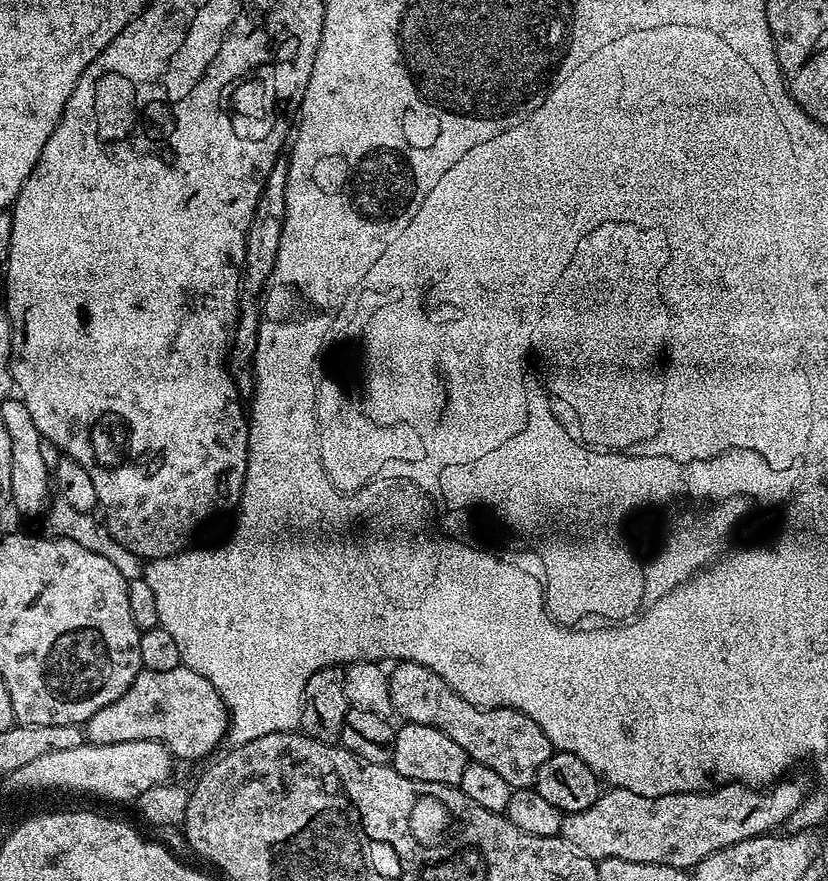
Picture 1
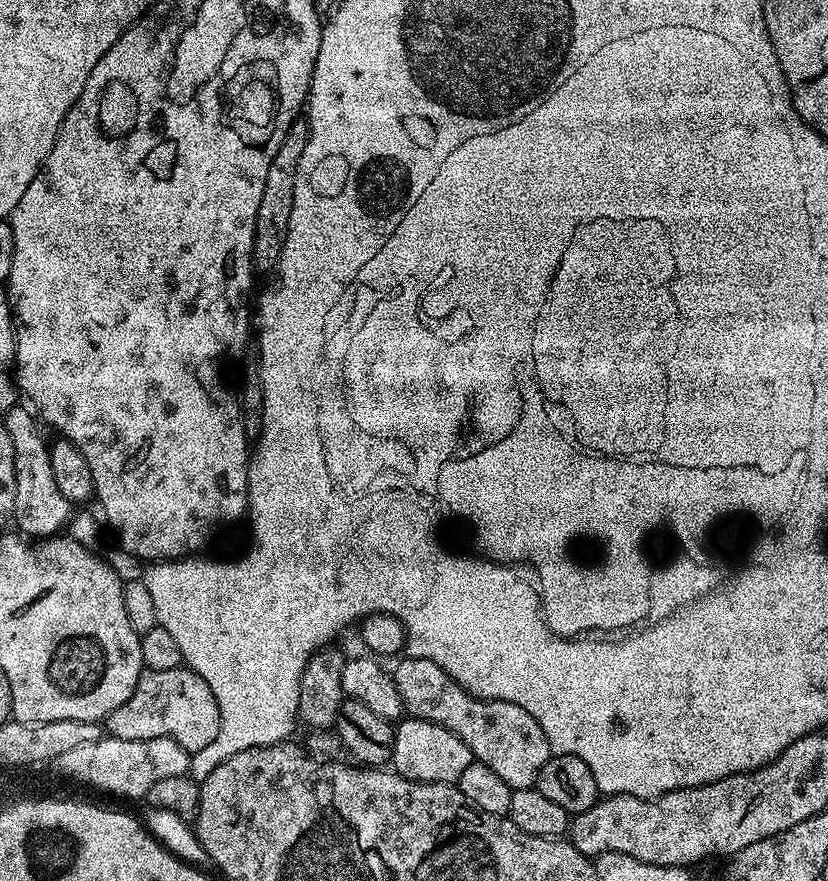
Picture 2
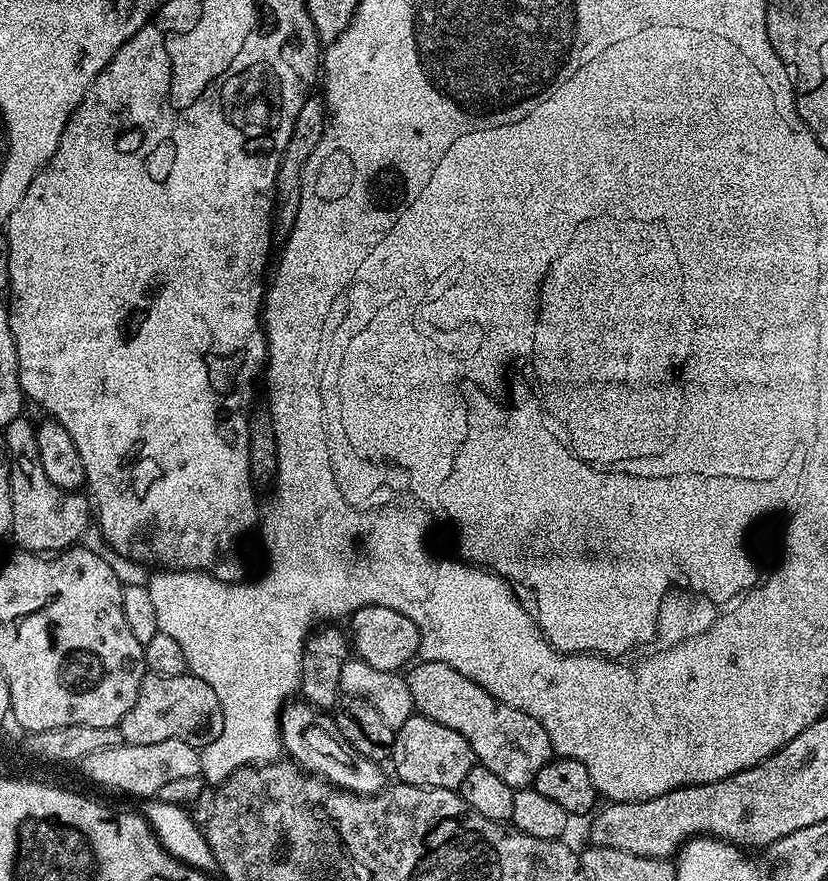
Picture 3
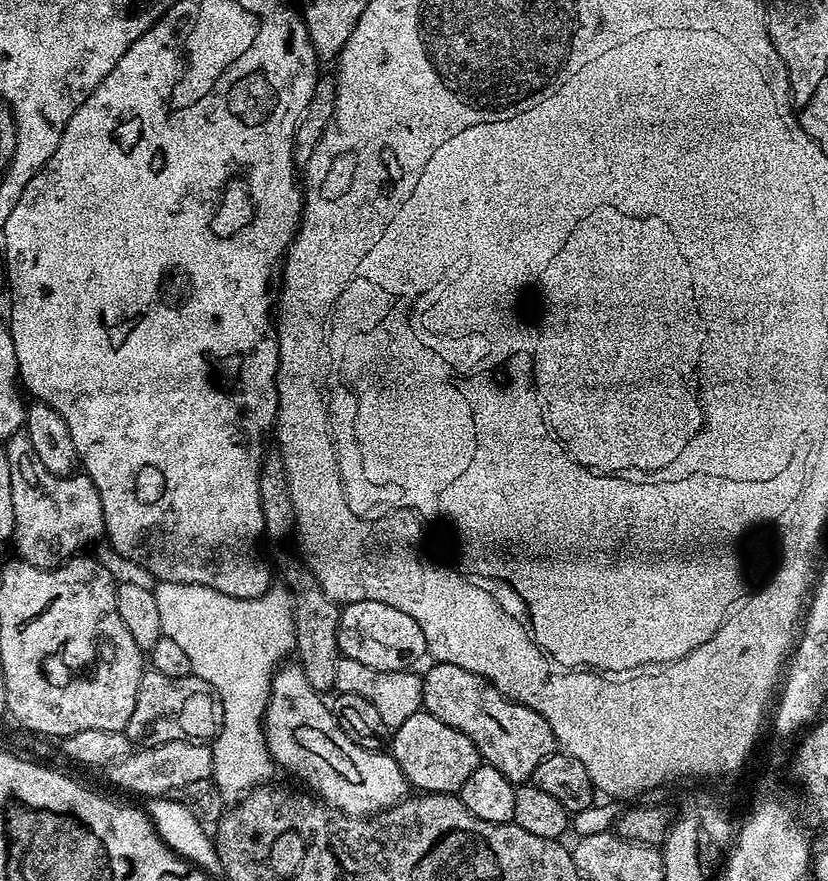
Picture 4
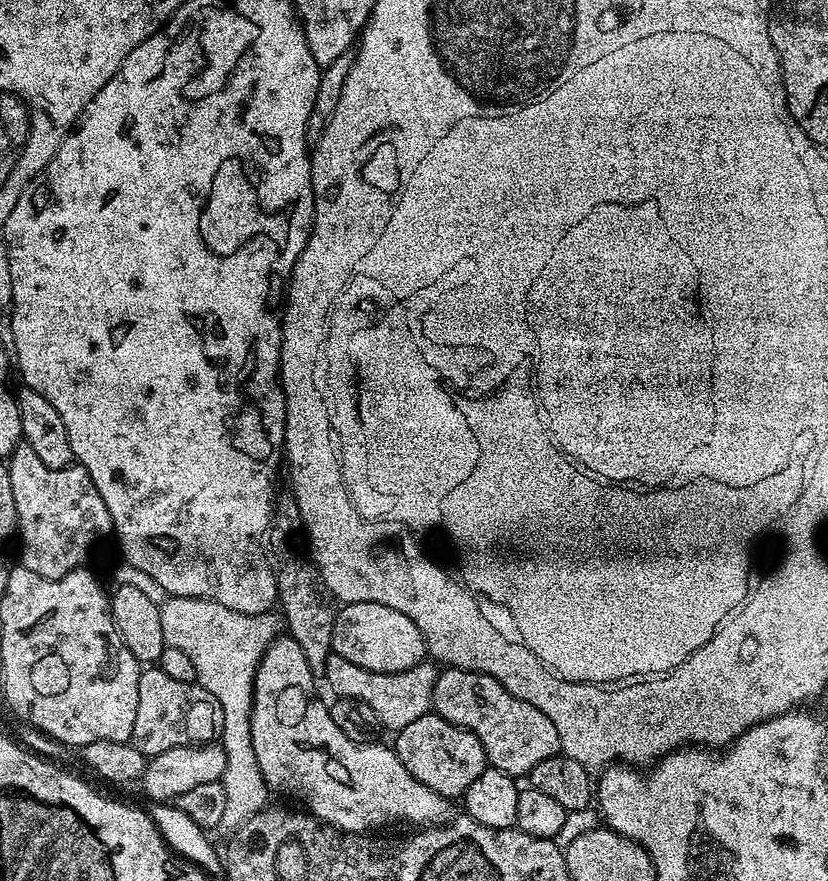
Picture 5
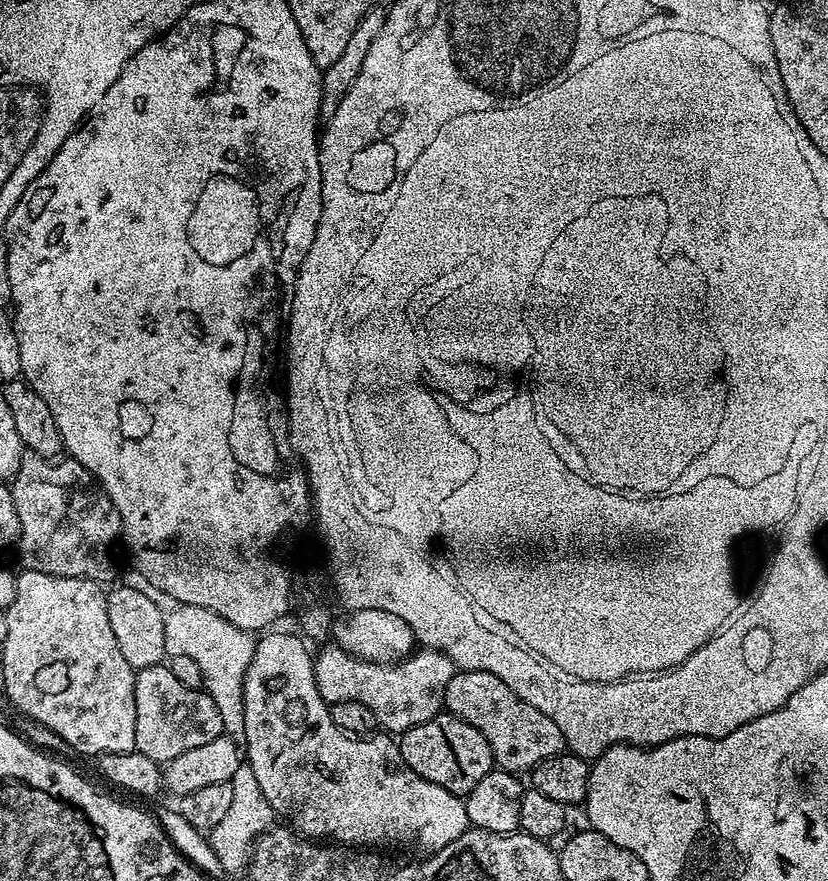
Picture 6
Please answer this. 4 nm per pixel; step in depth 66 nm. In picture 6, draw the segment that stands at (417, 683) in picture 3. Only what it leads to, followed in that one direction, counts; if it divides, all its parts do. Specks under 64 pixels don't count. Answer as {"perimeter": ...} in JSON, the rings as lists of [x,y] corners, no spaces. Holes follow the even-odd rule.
{"perimeter":[[[457,671],[456,676],[450,678],[450,686],[446,686],[444,708],[462,722],[474,726],[474,730],[478,730],[482,738],[490,742],[493,761],[503,771],[524,774],[535,768],[537,764],[541,764],[546,758],[559,756],[565,751],[566,745],[562,738],[562,730],[558,730],[558,726],[554,726],[554,722],[550,722],[550,718],[546,718],[542,710],[530,706],[530,702],[522,702],[522,698],[518,698],[518,694],[514,694],[514,690],[510,690],[510,686],[502,682],[502,678],[494,678],[494,674]]]}

